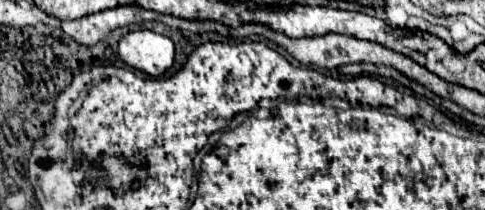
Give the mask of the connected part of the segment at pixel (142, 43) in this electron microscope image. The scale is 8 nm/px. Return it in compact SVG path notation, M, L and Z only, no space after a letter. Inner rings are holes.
M136 30L120 40L118 54L128 66L158 78L174 64L174 42L152 30Z

